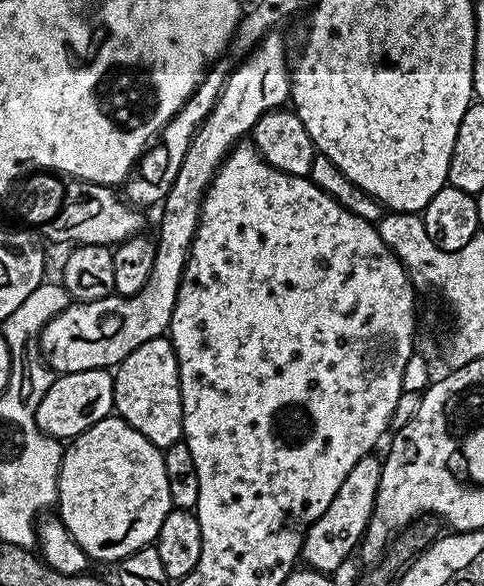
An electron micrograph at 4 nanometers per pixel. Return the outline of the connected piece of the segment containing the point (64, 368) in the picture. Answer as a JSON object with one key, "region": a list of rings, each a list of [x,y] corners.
{"region":[[[275,34],[264,35],[258,45],[228,75],[212,111],[197,128],[183,163],[181,163],[179,173],[177,173],[170,191],[165,195],[161,202],[161,208],[158,210],[158,212],[160,211],[159,237],[154,238],[153,271],[149,271],[149,279],[145,283],[145,287],[141,287],[141,291],[137,291],[137,295],[132,297],[112,295],[96,301],[76,301],[64,304],[60,308],[59,314],[53,319],[49,319],[47,326],[39,332],[39,352],[42,353],[43,360],[51,366],[56,374],[93,371],[94,369],[110,370],[112,367],[120,365],[125,359],[125,355],[129,355],[129,351],[137,351],[137,347],[141,347],[141,343],[149,343],[149,339],[157,339],[170,330],[173,307],[177,303],[177,291],[181,287],[181,275],[185,271],[185,263],[189,259],[189,251],[197,231],[200,207],[206,189],[211,184],[211,180],[216,170],[221,166],[224,157],[245,136],[250,134],[255,128],[257,119],[270,109],[284,106],[290,98],[289,61],[287,65],[285,45],[282,39]]]}

